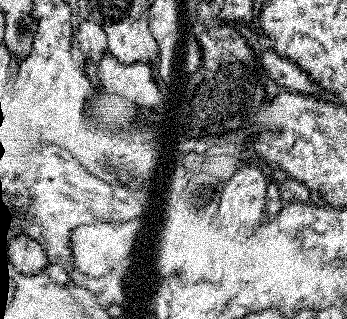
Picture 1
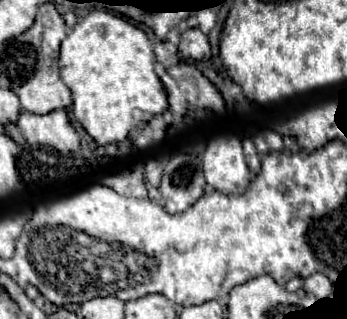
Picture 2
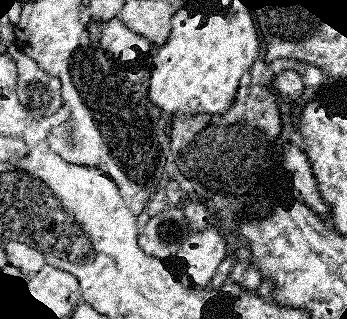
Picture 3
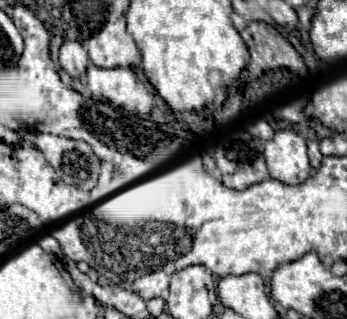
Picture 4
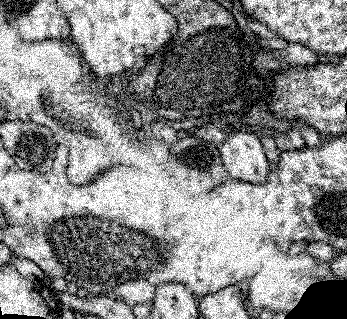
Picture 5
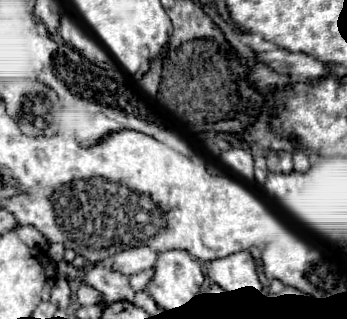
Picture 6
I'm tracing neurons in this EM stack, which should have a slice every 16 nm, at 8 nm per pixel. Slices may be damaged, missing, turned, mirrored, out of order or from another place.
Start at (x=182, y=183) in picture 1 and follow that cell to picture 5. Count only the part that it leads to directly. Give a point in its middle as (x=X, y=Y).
(x=160, y=151)

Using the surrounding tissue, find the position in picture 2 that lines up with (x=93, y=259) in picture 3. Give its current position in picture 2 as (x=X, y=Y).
(x=156, y=265)

